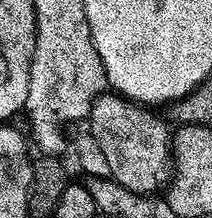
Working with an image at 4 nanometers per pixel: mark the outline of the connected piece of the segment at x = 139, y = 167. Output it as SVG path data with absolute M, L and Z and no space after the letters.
M100 92L91 99L86 110L86 118L88 114L88 122L92 125L88 125L90 133L104 149L115 182L126 184L126 188L139 194L155 191L156 177L170 164L169 127L161 115L160 119L158 115L151 114L147 105L137 104L119 92L111 93Z

